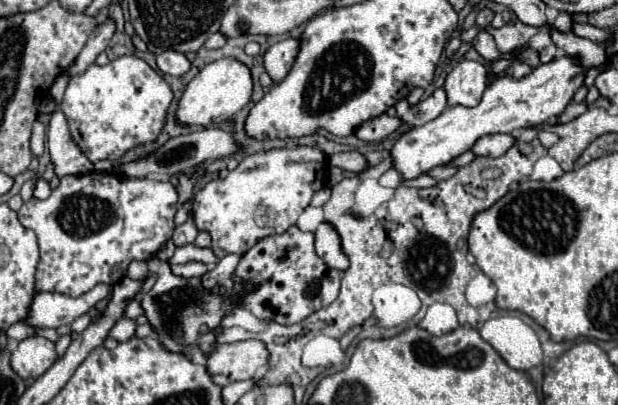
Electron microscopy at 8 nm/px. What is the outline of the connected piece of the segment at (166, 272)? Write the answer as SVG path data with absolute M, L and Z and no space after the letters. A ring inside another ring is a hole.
M159 257L149 259L149 269L153 273L157 273L157 283L141 299L141 307L145 311L149 325L157 333L157 339L163 345L163 349L167 349L171 353L183 353L185 347L195 345L203 351L205 357L209 357L217 349L215 329L221 329L221 321L225 317L223 303L233 301L233 299L229 295L221 295L219 291L203 289L201 277L185 279L185 277L173 275L169 265L165 261L161 261ZM201 327L205 327L207 331L203 333Z

